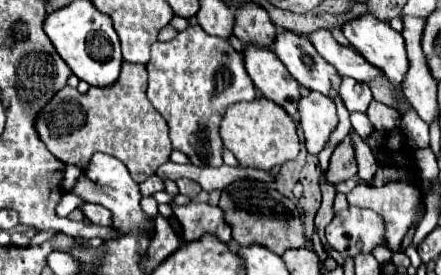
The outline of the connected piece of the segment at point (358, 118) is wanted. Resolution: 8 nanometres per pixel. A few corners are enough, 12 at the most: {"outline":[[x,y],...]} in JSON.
{"outline":[[350,114],[354,130],[364,142],[372,136],[366,114]]}

